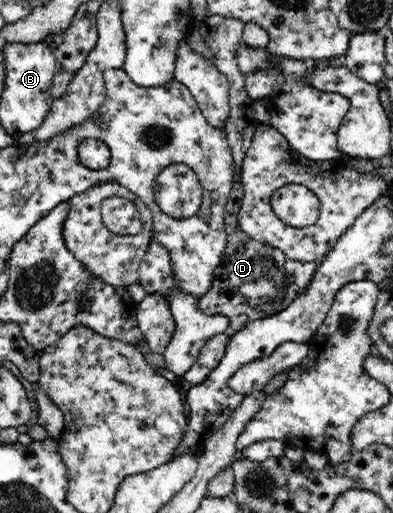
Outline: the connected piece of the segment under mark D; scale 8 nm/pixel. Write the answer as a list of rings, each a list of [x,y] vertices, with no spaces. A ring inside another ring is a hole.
[[[236,183],[230,192],[226,204],[225,232],[227,246],[222,262],[214,272],[211,288],[198,300],[200,309],[209,316],[221,314],[229,320],[225,332],[212,336],[201,349],[195,364],[181,377],[190,384],[200,384],[207,380],[210,372],[218,366],[225,354],[229,339],[247,323],[257,319],[266,319],[285,310],[298,295],[298,288],[291,272],[286,272],[286,256],[284,252],[253,240],[247,233],[239,232],[235,216],[238,214],[244,187]]]

